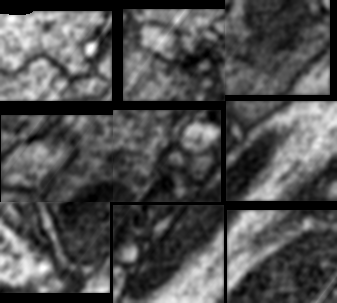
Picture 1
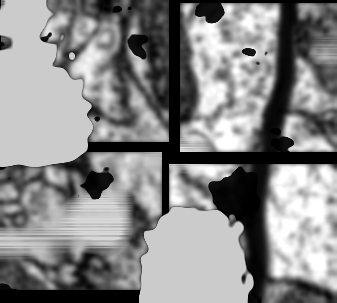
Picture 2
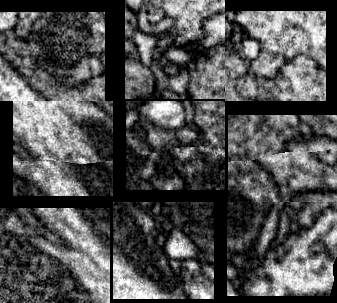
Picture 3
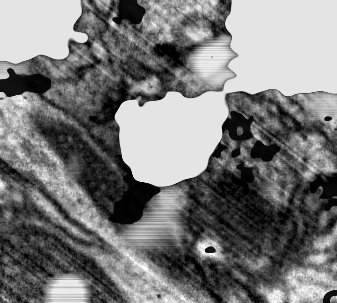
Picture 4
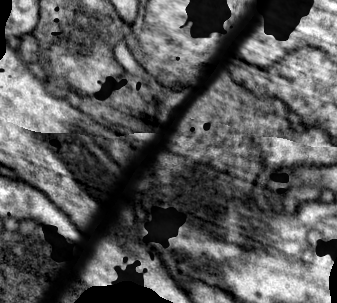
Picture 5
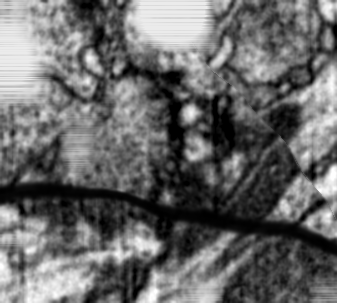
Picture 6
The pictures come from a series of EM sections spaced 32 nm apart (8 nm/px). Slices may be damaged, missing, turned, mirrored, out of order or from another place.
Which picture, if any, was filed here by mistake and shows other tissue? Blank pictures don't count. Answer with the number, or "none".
2

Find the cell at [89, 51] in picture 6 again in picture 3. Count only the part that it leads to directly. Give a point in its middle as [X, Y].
[250, 49]

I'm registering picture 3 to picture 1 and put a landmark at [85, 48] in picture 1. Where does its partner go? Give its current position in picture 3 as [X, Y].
[256, 47]

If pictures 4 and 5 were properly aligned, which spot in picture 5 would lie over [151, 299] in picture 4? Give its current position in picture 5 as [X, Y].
[103, 278]

